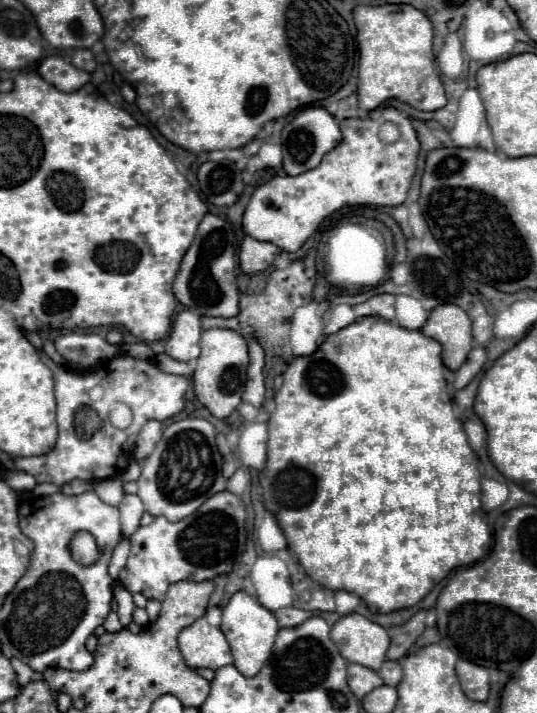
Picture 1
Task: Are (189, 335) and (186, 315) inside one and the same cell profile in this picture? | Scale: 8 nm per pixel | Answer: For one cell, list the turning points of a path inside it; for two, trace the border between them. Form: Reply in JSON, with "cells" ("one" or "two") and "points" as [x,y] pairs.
{"cells":"one","points":[[183,325]]}

